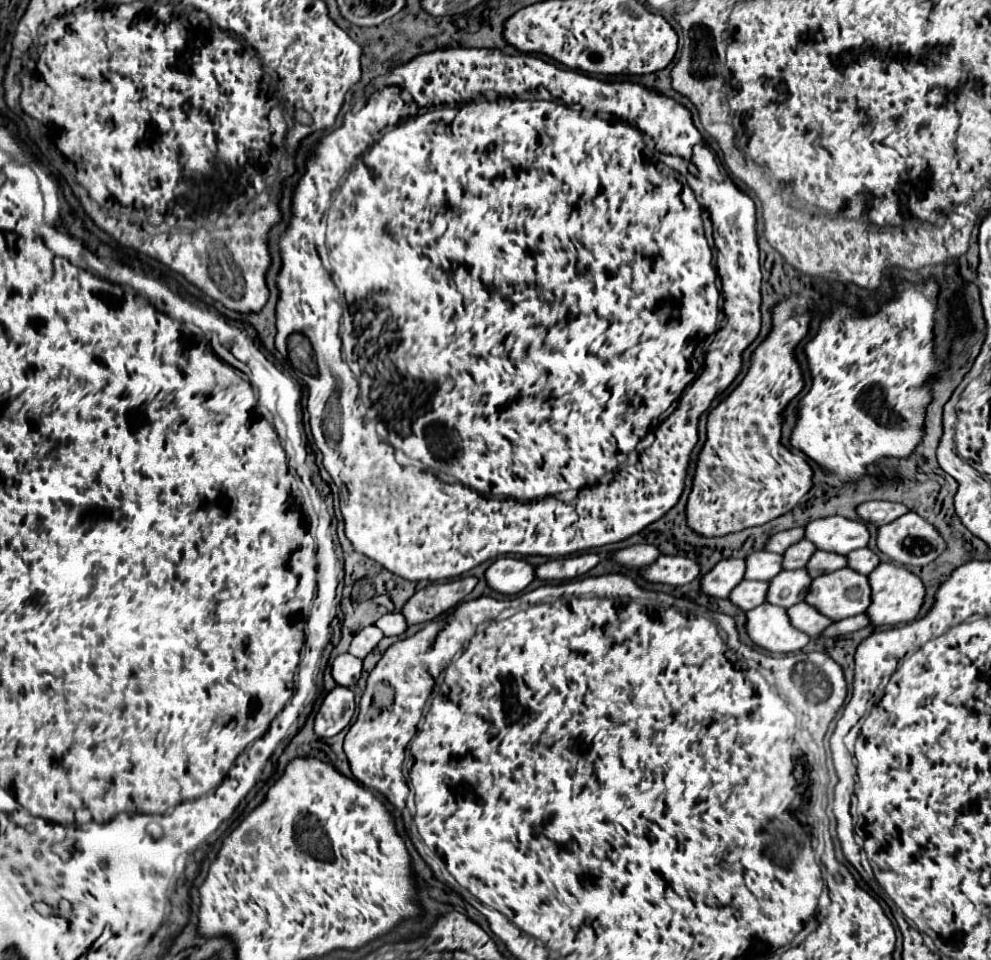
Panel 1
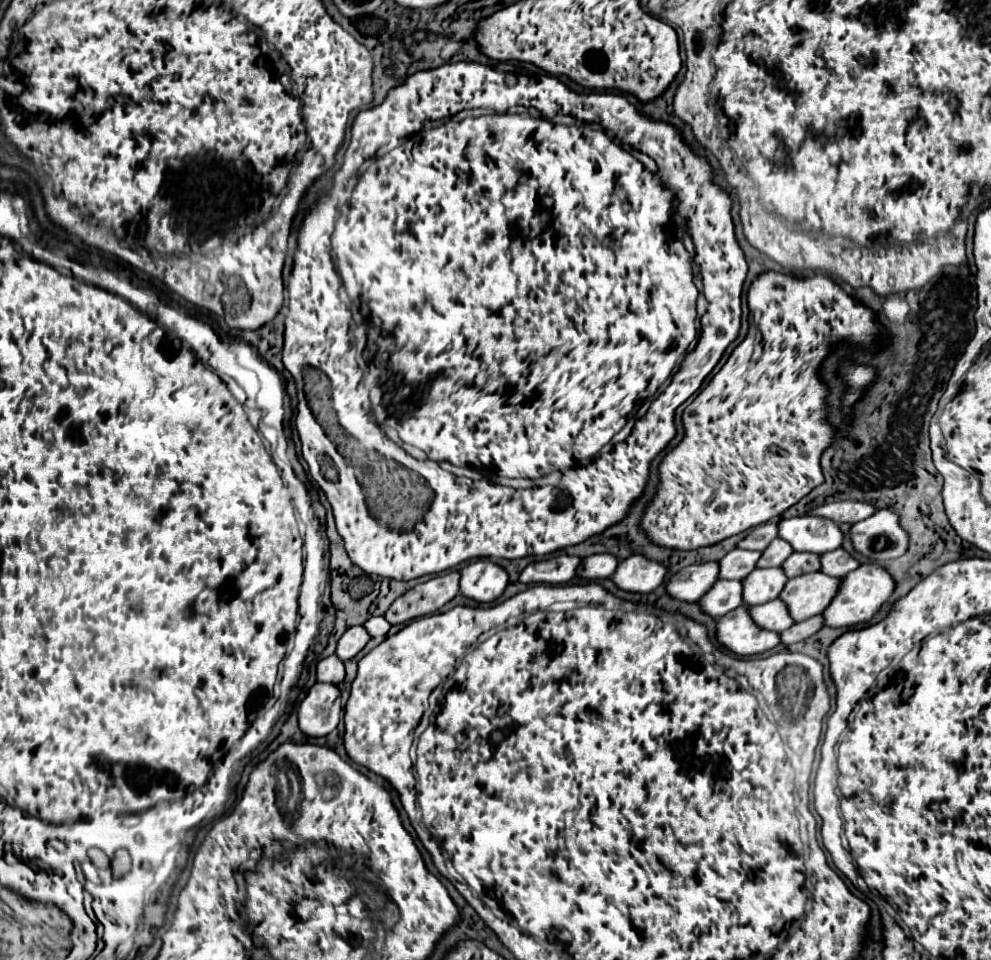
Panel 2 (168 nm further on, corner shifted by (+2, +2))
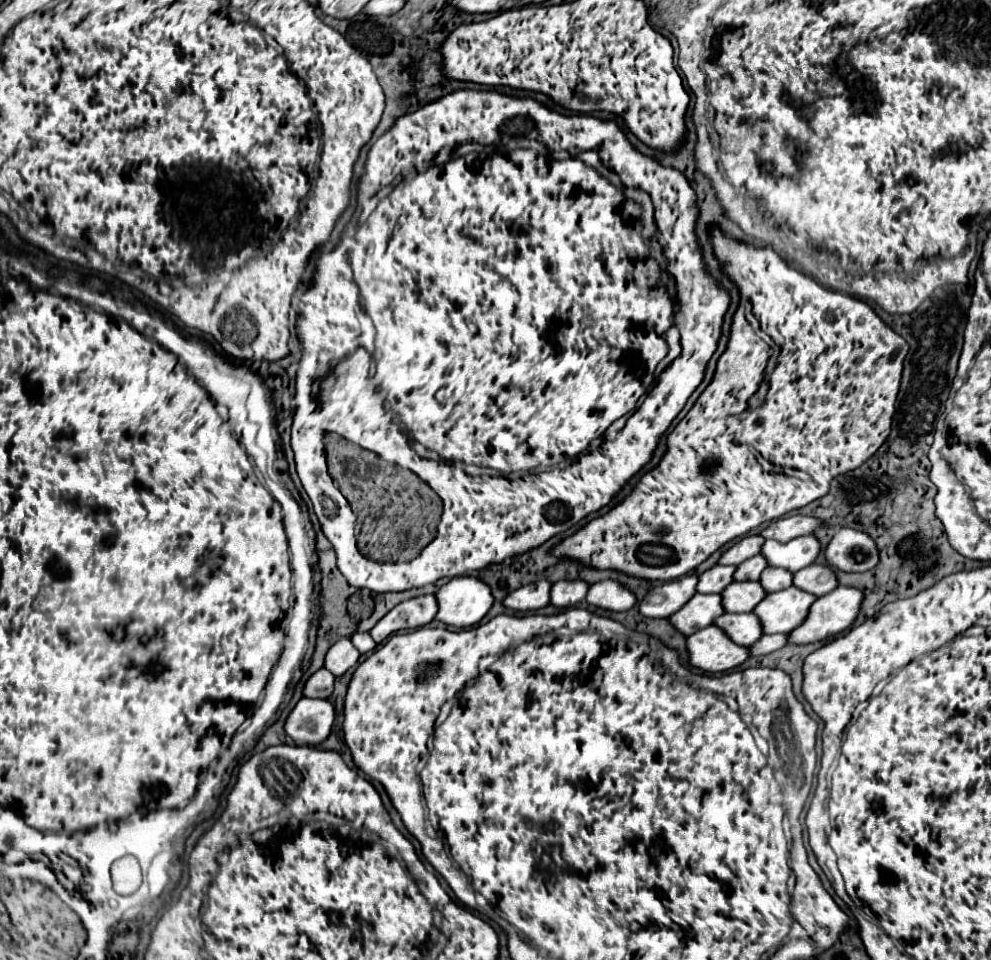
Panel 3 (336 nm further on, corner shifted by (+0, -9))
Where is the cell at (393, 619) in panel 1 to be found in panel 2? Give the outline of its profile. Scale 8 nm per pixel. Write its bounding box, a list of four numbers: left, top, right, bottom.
[364,617,390,637]

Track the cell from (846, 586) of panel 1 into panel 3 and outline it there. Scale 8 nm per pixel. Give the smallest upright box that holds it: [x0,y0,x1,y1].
[752,586,816,634]

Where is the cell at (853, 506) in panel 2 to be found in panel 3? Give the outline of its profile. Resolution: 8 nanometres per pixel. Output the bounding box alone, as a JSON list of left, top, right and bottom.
[760,516,820,542]

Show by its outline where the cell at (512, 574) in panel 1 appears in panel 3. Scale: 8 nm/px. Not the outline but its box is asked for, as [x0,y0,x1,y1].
[434,576,494,628]

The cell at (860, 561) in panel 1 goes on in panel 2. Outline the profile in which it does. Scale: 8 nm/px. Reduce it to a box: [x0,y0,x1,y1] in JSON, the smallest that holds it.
[822,549,860,577]

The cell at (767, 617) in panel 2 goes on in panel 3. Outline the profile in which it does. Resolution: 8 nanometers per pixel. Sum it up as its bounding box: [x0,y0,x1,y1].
[712,612,762,646]

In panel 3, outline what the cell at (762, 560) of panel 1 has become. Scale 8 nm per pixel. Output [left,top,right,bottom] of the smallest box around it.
[696,566,736,594]

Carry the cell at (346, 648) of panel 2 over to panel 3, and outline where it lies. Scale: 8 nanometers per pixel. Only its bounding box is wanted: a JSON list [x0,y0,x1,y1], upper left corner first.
[324,638,360,676]

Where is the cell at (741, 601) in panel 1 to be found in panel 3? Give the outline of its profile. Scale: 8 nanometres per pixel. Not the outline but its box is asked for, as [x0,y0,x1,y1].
[668,594,724,636]

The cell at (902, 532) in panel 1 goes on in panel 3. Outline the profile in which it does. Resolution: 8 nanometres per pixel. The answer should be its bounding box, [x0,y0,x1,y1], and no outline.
[824,528,878,572]

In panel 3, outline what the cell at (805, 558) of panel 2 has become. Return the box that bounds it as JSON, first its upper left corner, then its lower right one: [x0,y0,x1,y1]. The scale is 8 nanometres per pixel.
[760,568,792,592]

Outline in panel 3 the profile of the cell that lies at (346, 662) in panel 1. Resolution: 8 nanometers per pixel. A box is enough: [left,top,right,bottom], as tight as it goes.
[302,668,334,698]

